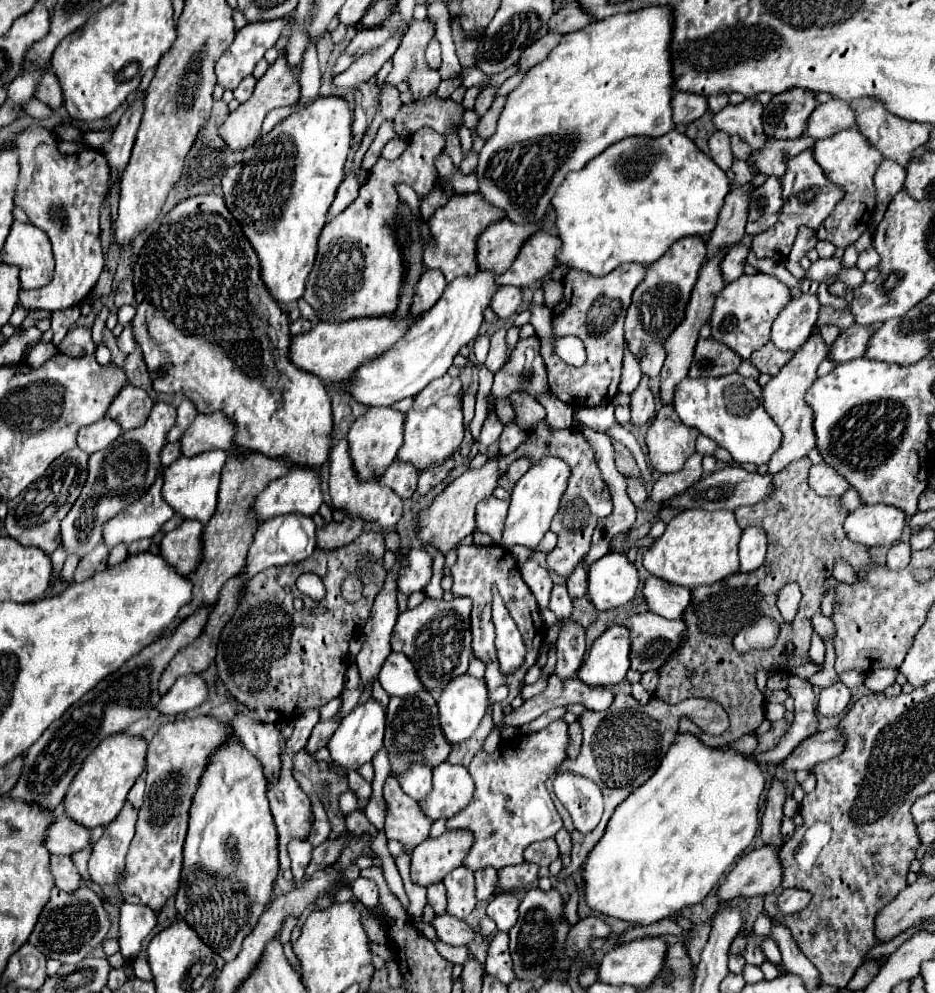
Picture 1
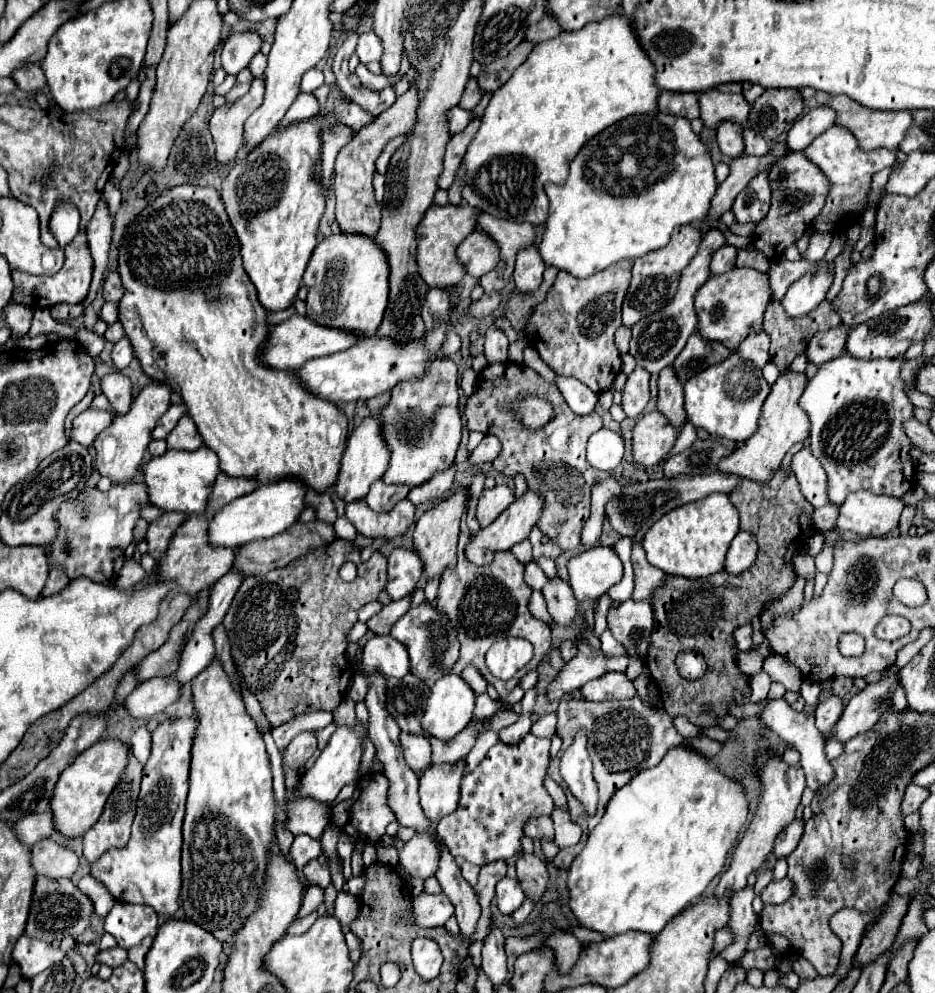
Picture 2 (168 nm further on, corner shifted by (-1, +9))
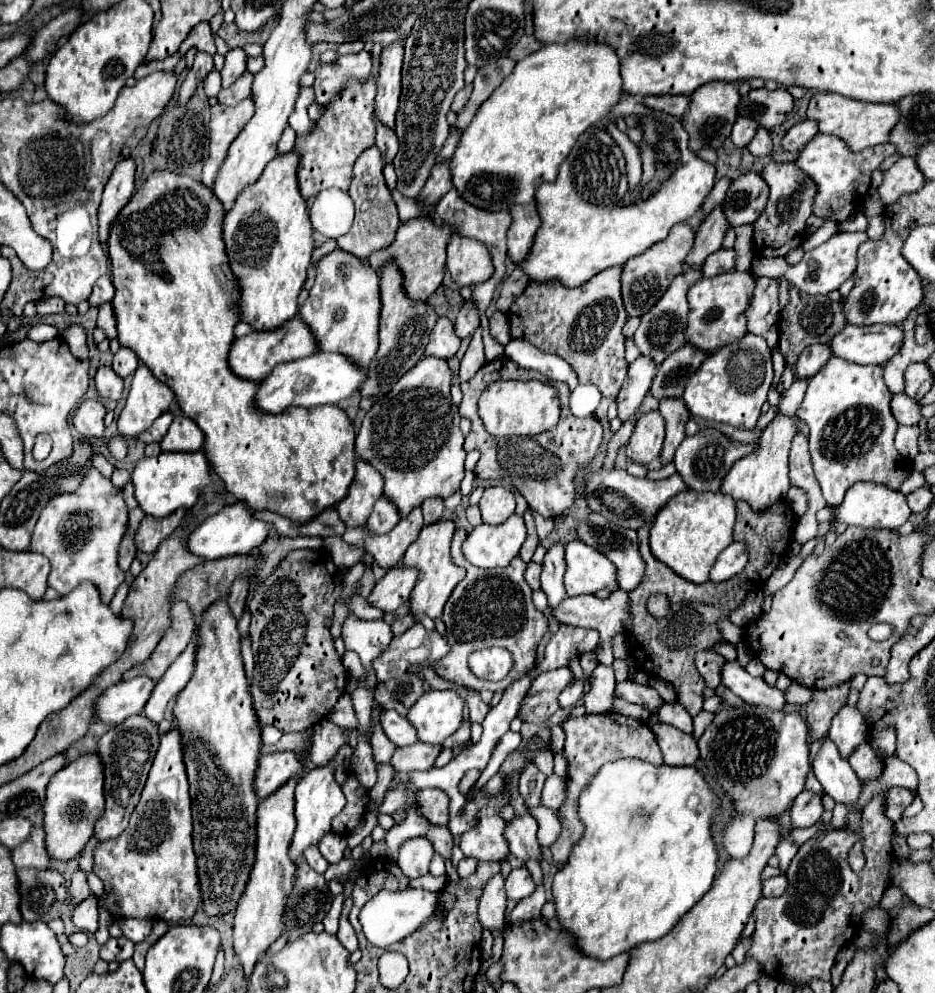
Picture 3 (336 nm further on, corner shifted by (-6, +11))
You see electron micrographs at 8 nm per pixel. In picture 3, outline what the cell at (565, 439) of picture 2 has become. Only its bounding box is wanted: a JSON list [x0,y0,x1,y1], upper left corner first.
[459,356,603,518]

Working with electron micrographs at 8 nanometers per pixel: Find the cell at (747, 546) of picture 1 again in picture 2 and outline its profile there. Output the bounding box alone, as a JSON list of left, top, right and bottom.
[724,532,758,576]

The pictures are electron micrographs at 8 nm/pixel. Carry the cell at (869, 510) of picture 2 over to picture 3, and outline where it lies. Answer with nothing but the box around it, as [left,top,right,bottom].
[835,482,911,530]

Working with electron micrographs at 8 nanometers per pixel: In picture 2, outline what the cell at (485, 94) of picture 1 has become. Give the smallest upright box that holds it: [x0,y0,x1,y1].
[458,78,482,110]

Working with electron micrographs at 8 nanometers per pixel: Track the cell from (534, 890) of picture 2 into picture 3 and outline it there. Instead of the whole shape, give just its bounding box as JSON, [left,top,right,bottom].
[505,814,543,862]

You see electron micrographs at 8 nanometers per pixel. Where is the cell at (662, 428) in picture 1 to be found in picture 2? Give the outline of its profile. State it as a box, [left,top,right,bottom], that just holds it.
[632,410,678,466]

